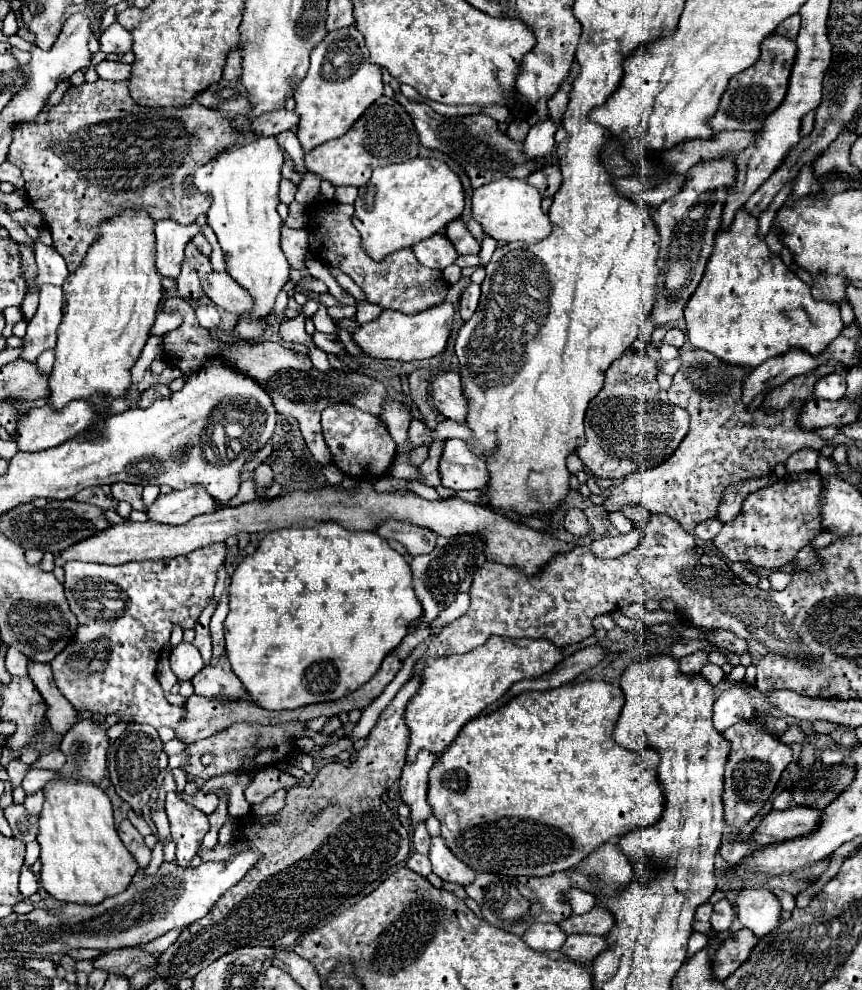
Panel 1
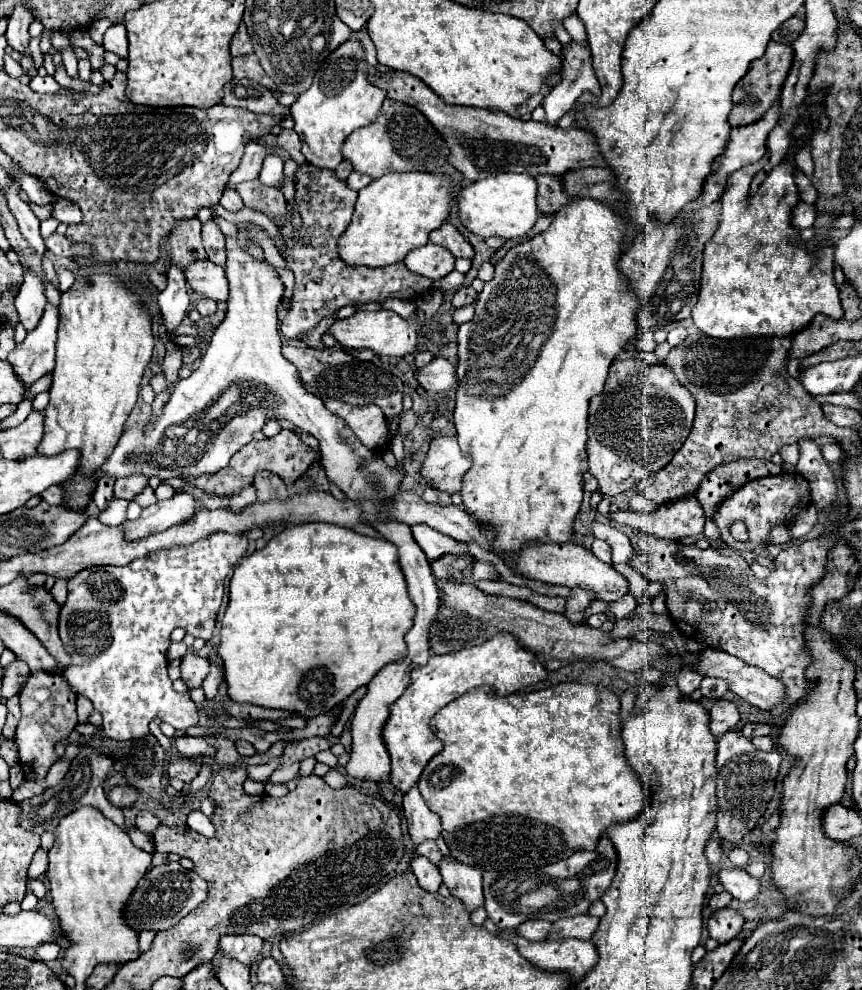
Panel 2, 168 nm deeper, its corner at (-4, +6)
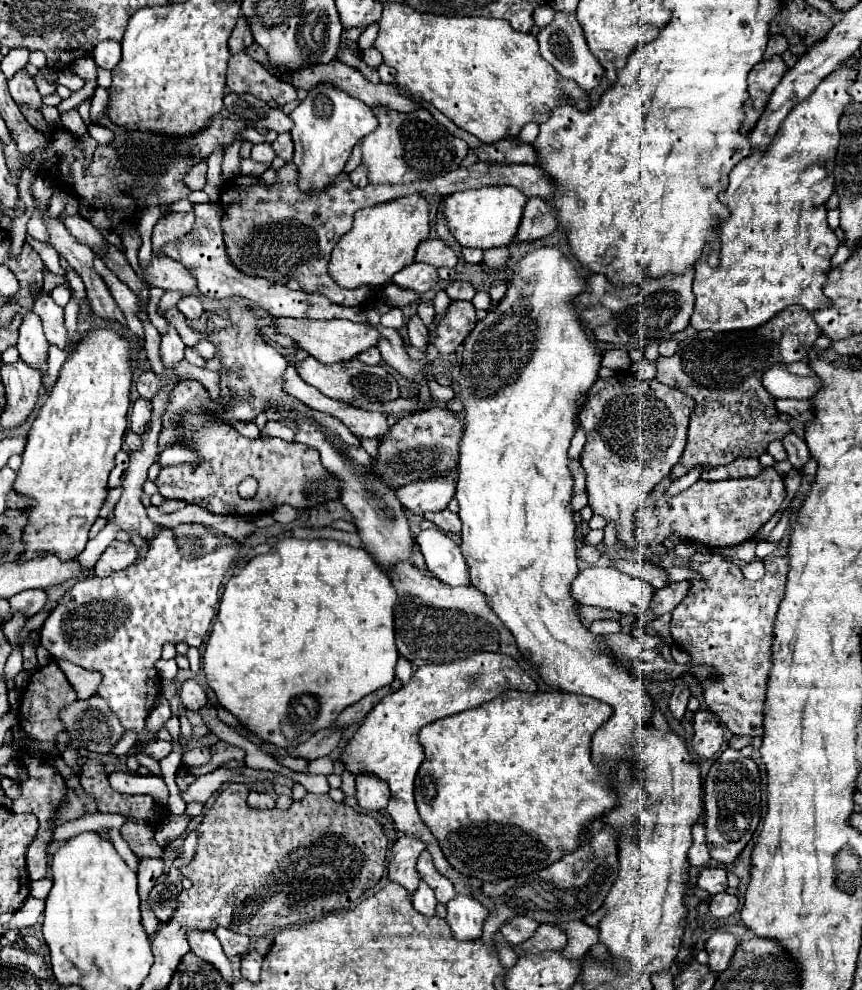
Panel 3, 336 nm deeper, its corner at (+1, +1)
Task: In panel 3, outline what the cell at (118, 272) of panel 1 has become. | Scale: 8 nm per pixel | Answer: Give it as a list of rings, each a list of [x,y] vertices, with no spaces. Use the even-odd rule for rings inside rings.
[[[92,327],[76,343],[60,369],[46,403],[28,433],[28,443],[22,453],[22,467],[14,481],[14,489],[34,499],[34,505],[26,511],[26,549],[24,557],[36,557],[38,553],[54,553],[60,559],[70,559],[82,553],[88,541],[90,525],[98,519],[98,511],[106,499],[106,481],[114,467],[114,455],[122,449],[124,431],[128,427],[126,415],[130,407],[132,387],[132,345],[126,337],[114,329]]]

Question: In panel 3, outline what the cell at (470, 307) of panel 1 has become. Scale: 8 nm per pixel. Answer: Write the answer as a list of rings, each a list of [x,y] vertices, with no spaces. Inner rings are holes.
[[[460,281],[450,283],[446,287],[446,293],[448,293],[448,297],[452,301],[470,301],[476,295],[476,291],[474,291],[474,287],[470,283],[460,283]]]

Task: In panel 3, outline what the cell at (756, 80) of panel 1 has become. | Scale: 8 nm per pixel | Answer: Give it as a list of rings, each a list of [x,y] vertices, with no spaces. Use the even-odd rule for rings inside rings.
[[[778,55],[778,57],[772,57],[772,59],[766,59],[766,61],[758,63],[748,73],[748,95],[750,97],[744,105],[746,117],[744,117],[742,129],[740,129],[742,135],[748,135],[754,129],[756,121],[764,113],[764,107],[768,103],[770,93],[774,91],[774,87],[778,85],[778,81],[786,73],[786,69],[788,67],[784,65],[784,59]]]

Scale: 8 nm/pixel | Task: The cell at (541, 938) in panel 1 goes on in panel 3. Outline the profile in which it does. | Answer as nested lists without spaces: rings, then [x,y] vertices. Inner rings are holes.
[[[514,917],[514,919],[510,919],[510,921],[500,929],[500,933],[502,933],[502,937],[504,937],[508,943],[518,945],[518,943],[530,939],[536,929],[538,929],[538,923],[536,923],[536,921],[532,921],[532,919],[528,919],[528,917]]]

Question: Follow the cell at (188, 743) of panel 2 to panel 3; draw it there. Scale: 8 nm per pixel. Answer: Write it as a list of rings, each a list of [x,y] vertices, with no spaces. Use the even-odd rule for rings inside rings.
[[[154,739],[150,745],[144,745],[142,751],[154,759],[164,759],[170,751],[172,751],[172,741],[160,741],[160,739]]]

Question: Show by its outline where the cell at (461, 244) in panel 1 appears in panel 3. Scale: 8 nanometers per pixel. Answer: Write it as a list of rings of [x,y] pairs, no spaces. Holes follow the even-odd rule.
[[[426,239],[416,249],[416,261],[424,261],[434,267],[456,267],[458,257],[442,239]]]

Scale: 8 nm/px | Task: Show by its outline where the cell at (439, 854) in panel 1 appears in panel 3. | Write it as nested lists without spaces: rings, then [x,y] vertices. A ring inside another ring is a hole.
[[[456,895],[448,901],[446,921],[452,929],[452,935],[460,941],[472,941],[482,937],[482,923],[488,915],[488,909],[470,895]]]

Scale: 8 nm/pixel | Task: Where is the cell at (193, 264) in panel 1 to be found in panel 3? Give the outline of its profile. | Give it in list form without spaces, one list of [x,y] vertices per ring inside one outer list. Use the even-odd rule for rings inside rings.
[[[172,213],[170,215],[164,215],[156,227],[154,227],[154,233],[152,233],[152,253],[156,257],[162,255],[162,247],[170,241],[176,241],[176,239],[182,239],[186,237],[186,233],[190,233],[190,229],[194,227],[194,213]]]

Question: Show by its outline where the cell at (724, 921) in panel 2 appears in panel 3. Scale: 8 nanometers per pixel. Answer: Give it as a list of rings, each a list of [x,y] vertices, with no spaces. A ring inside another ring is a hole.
[[[716,931],[704,945],[706,953],[710,955],[710,969],[714,969],[716,973],[722,973],[726,967],[728,967],[728,961],[730,957],[734,955],[736,951],[736,937],[728,931]]]

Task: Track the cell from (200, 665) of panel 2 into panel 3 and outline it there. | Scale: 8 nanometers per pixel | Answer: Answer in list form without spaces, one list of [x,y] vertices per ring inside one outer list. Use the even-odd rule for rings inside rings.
[[[186,679],[182,683],[178,695],[180,695],[184,707],[192,709],[192,711],[198,711],[206,703],[206,691],[204,691],[204,687],[196,679]]]

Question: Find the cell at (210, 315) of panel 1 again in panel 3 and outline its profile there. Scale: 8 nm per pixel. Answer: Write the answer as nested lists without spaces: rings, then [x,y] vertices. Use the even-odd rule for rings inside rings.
[[[196,295],[182,297],[182,299],[178,301],[176,307],[178,307],[178,311],[184,313],[186,319],[198,319],[198,317],[204,313],[204,309],[202,309],[202,301],[200,301],[200,297],[196,297]]]

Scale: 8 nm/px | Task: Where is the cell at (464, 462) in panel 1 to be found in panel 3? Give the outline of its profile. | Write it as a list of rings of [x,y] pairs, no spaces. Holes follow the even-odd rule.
[[[442,475],[404,485],[402,489],[398,489],[396,497],[412,513],[442,511],[454,497],[454,487],[456,487],[454,475]]]

